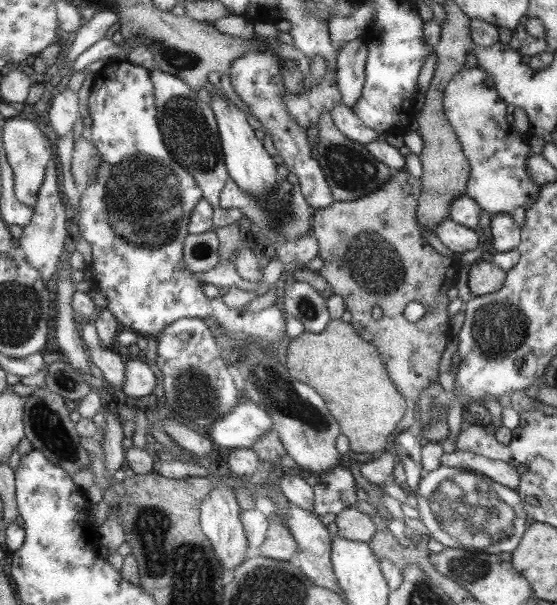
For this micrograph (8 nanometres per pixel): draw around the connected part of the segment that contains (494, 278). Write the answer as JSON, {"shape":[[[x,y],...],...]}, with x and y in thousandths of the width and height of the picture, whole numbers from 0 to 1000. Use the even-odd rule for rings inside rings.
{"shape":[[[851,431],[840,455],[840,473],[847,491],[876,488],[903,476],[910,448],[885,431]]]}

